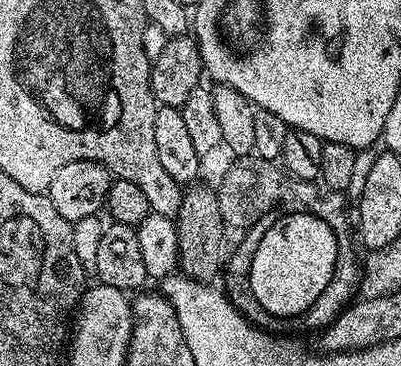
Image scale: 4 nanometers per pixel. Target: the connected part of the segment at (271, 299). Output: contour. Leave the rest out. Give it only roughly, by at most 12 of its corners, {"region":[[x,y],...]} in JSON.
{"region":[[286,212],[252,256],[276,318],[312,304],[336,263],[332,228]]}

